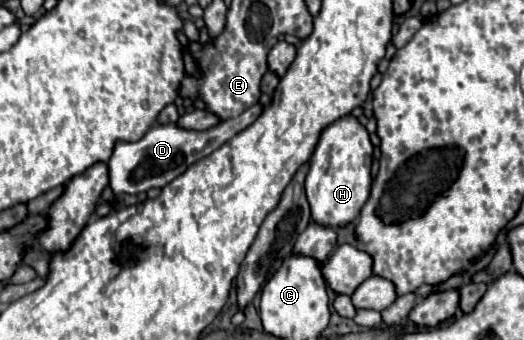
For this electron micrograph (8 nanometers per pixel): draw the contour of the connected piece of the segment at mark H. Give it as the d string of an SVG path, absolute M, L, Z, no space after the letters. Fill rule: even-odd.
M343 116L323 130L309 160L309 172L305 178L311 216L317 224L345 226L355 220L371 190L371 158L373 144L369 132L355 116Z

